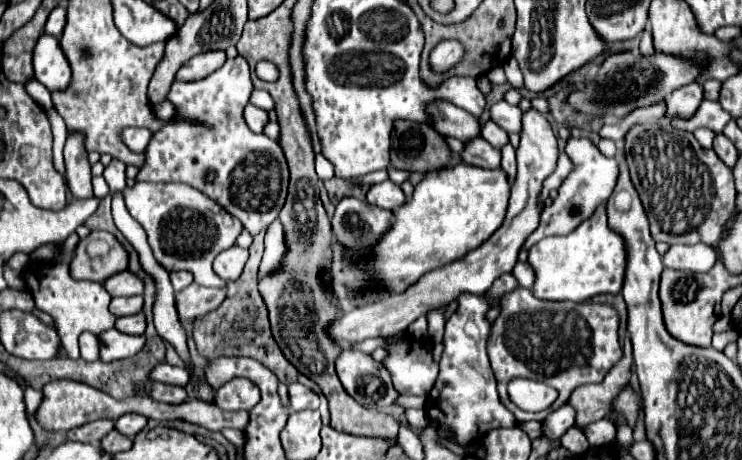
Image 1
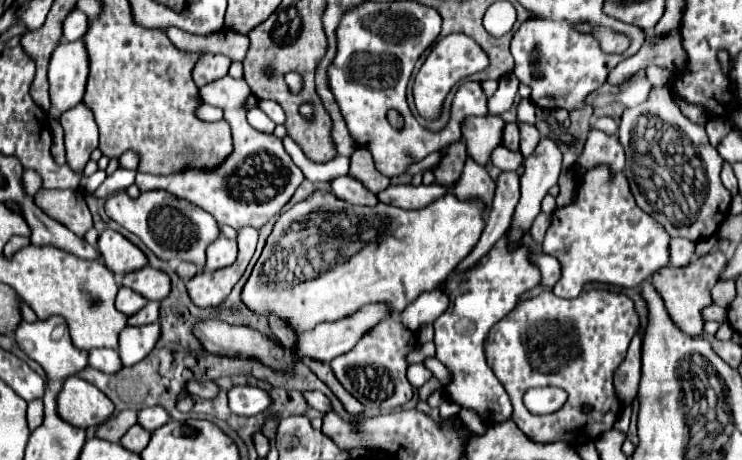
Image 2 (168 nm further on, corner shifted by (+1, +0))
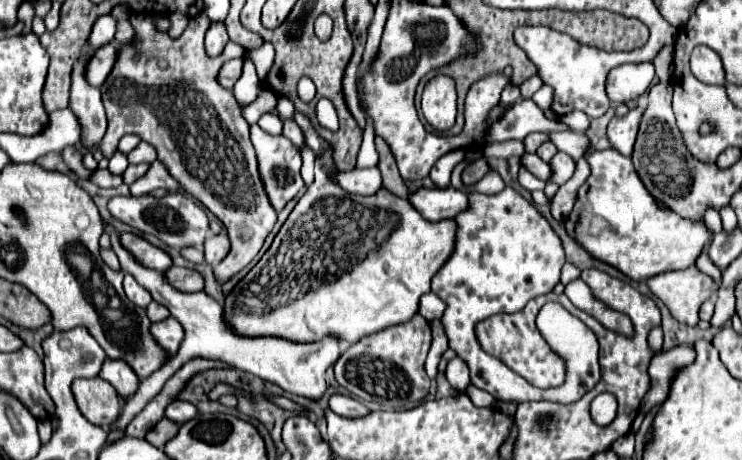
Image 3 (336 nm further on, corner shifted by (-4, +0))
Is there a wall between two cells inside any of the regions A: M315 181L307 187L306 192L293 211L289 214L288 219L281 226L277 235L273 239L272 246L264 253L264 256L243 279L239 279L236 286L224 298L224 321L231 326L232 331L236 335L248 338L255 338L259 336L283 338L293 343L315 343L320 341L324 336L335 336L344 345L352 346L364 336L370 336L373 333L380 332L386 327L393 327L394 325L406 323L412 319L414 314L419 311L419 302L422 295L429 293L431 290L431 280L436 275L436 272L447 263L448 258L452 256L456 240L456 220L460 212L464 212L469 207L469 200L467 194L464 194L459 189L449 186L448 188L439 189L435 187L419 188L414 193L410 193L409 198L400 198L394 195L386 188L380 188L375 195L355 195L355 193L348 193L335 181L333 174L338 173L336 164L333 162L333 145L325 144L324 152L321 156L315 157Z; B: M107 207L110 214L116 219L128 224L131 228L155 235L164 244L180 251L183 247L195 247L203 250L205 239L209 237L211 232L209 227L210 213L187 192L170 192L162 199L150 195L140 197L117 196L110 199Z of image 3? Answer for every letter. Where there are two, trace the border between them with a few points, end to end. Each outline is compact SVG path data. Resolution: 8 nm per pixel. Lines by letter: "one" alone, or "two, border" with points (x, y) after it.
A: two, border (409, 198), (408, 201), (430, 221), (438, 221), (444, 218), (454, 220)
B: one

